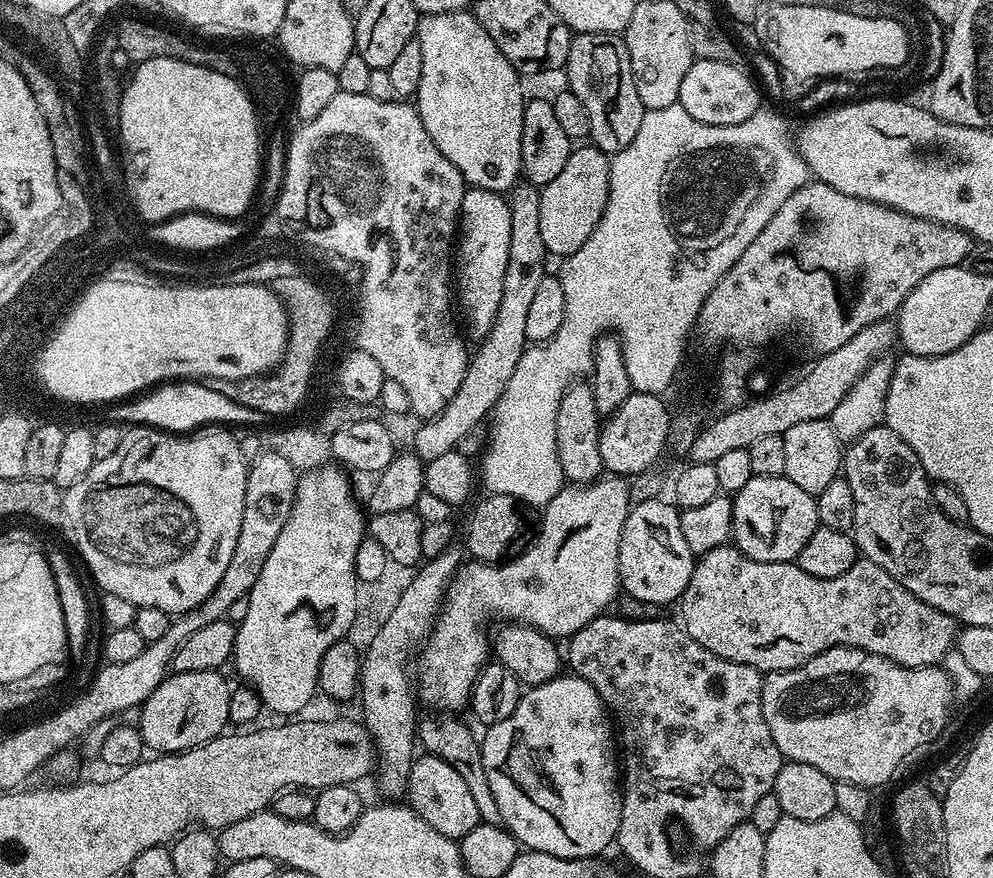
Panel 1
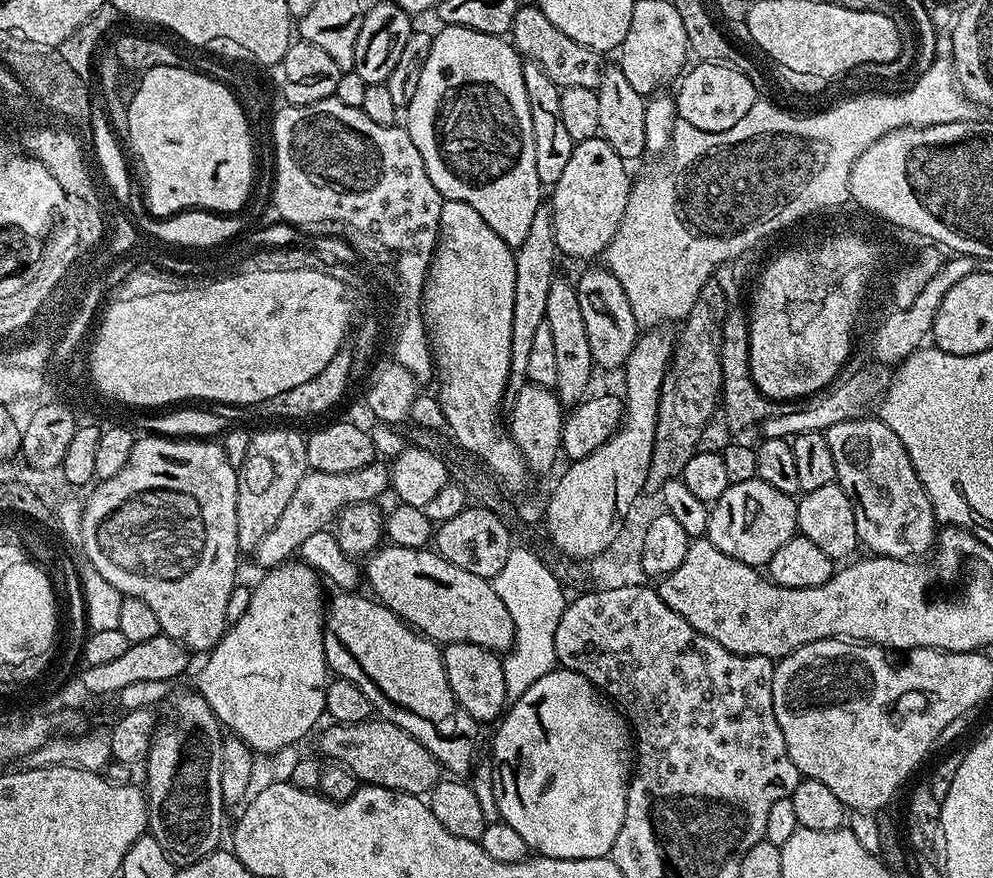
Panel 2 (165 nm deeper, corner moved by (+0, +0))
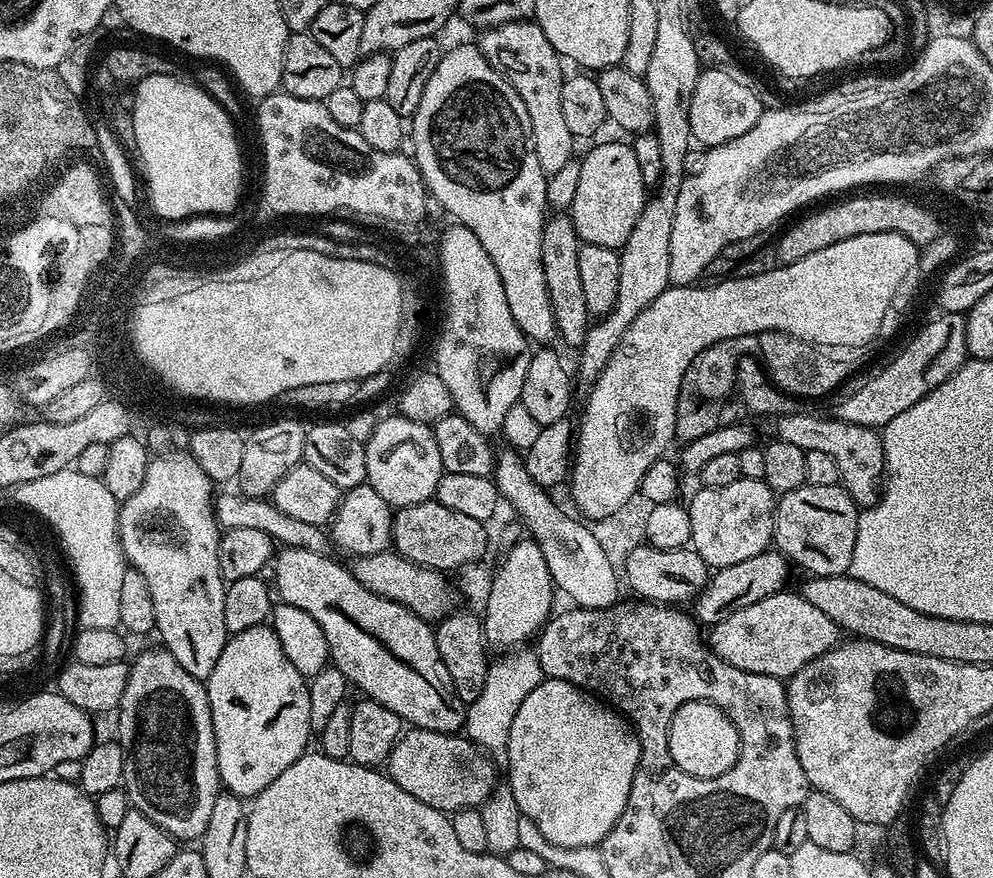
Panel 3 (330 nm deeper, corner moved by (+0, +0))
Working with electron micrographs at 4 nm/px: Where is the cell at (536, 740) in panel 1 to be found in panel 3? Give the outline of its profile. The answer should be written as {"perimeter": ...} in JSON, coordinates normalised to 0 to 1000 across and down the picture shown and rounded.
{"perimeter":[[[549,772],[544,780],[531,792],[530,797],[526,800],[522,808],[522,813],[515,823],[512,858],[510,869],[512,868],[512,886],[510,893],[516,897],[519,913],[522,916],[522,923],[525,929],[534,932],[558,964],[568,964],[570,966],[581,966],[582,964],[600,964],[610,954],[610,950],[622,936],[626,923],[630,918],[630,909],[634,909],[634,895],[638,891],[640,874],[645,867],[645,843],[631,819],[619,806],[613,804],[607,796],[593,790],[586,784],[579,784],[574,777],[569,774],[553,774]]]}

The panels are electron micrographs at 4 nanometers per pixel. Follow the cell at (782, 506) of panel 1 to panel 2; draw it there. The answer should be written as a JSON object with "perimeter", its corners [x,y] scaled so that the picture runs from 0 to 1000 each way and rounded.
{"perimeter":[[[763,546],[734,551],[731,563],[716,575],[711,613],[723,622],[727,631],[743,636],[743,640],[772,644],[783,625],[803,609],[802,575],[799,566],[788,563],[788,558],[779,558],[779,554],[771,554],[771,549]]]}

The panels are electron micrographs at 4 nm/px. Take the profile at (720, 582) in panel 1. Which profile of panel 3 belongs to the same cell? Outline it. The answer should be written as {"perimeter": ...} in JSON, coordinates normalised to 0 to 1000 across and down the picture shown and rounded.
{"perimeter":[[[655,618],[642,621],[635,626],[634,633],[626,648],[627,659],[641,674],[644,682],[670,690],[689,690],[689,687],[700,685],[705,673],[713,665],[715,648],[711,639],[695,622],[667,626]]]}

